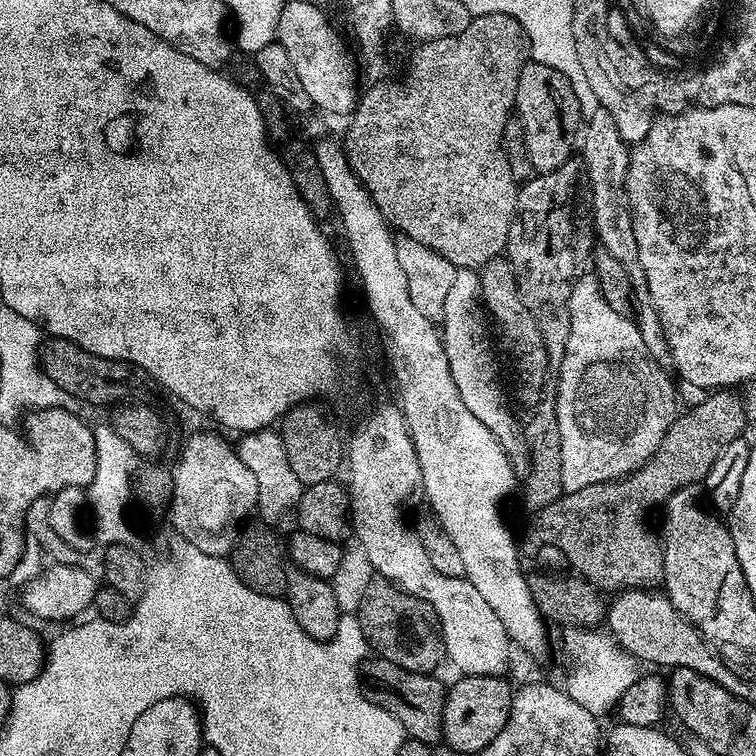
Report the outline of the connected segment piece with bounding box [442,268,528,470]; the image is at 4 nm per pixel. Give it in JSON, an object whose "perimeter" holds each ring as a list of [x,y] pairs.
{"perimeter":[[[458,268],[454,274],[454,283],[450,285],[450,291],[446,298],[446,306],[442,306],[442,314],[444,315],[442,321],[442,339],[444,341],[444,349],[446,350],[446,358],[450,362],[450,374],[454,374],[454,386],[458,386],[458,394],[462,394],[462,402],[466,402],[466,410],[470,410],[470,414],[474,414],[474,418],[478,418],[478,422],[482,422],[482,426],[486,426],[492,433],[500,440],[500,445],[503,446],[504,451],[508,453],[513,469],[524,470],[528,467],[528,457],[526,455],[526,445],[512,427],[515,426],[516,420],[512,417],[512,412],[508,409],[508,400],[504,397],[504,392],[500,389],[500,372],[496,369],[496,356],[492,353],[492,340],[488,337],[488,324],[490,328],[490,320],[486,315],[486,309],[480,299],[480,273],[475,268]]]}

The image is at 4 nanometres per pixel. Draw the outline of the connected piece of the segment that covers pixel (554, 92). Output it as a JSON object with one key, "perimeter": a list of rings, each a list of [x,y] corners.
{"perimeter":[[[529,62],[522,66],[522,74],[518,74],[518,90],[514,109],[518,124],[524,128],[526,150],[529,161],[537,173],[549,172],[558,166],[569,163],[571,152],[577,143],[577,132],[582,122],[578,98],[558,74],[558,70],[550,70],[550,66],[542,66]]]}

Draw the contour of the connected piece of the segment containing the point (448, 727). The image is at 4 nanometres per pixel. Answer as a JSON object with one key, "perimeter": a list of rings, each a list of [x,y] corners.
{"perimeter":[[[465,676],[459,677],[453,688],[447,689],[442,710],[443,743],[449,744],[456,752],[472,752],[478,754],[506,726],[506,718],[510,718],[510,706],[514,695],[513,685],[507,684],[504,676]]]}

